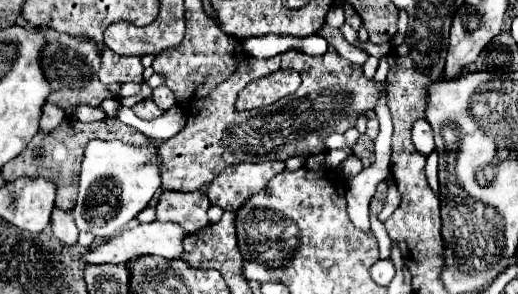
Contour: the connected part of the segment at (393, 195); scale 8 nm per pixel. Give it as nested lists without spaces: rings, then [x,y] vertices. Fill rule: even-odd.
[[[392,182],[389,185],[387,200],[383,210],[378,214],[379,220],[385,222],[390,215],[398,208],[401,197],[397,187]]]

